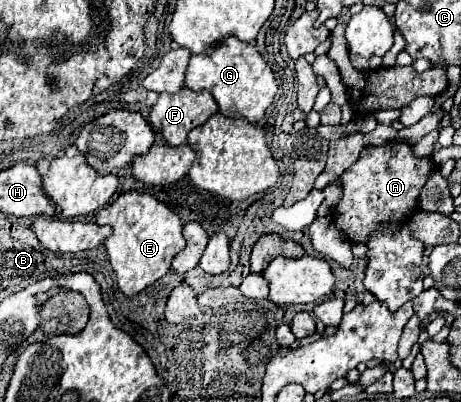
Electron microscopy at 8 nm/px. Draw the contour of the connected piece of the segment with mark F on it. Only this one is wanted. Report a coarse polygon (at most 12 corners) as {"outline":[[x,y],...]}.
{"outline":[[211,93],[159,95],[149,123],[171,147],[215,113]]}

